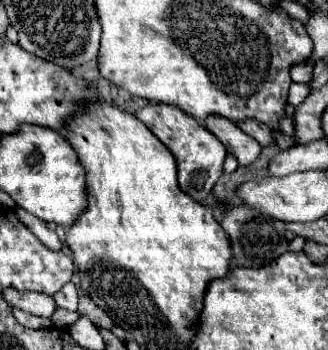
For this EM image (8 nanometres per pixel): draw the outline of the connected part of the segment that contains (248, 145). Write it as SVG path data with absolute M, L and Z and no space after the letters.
M210 114L202 124L226 146L230 154L238 158L240 164L252 164L258 158L262 146L254 138L244 134L232 120L220 118L218 114Z

